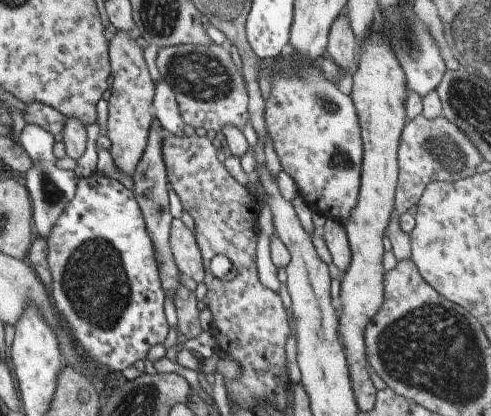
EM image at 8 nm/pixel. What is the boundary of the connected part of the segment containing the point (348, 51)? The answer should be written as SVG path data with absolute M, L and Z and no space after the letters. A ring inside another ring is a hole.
M346 16L336 17L328 31L325 55L342 72L352 63L359 45L360 42L356 41L356 37L350 31Z

